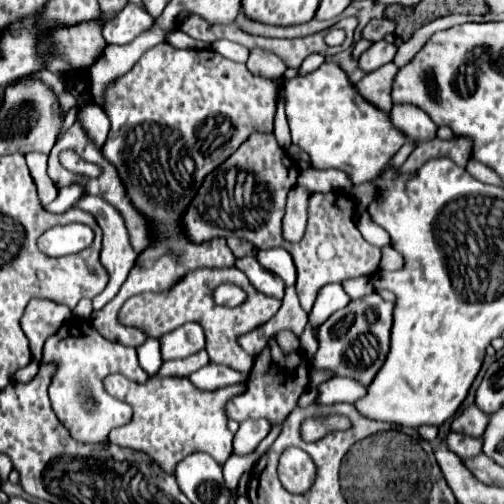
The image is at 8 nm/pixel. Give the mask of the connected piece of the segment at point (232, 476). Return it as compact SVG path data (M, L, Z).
M281 426L279 428L275 428L275 430L271 430L271 434L251 452L251 454L245 454L245 456L237 456L237 454L231 454L231 458L225 462L225 466L223 466L223 476L225 476L225 486L229 488L229 490L235 490L237 488L237 482L239 482L239 478L241 478L241 474L243 472L247 472L247 470L251 470L253 466L255 466L255 462L265 454L265 450L273 444L273 440L277 438L277 434L281 432Z

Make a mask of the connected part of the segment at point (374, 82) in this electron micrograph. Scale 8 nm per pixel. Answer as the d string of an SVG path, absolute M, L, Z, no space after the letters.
M389 62L385 66L381 66L379 70L367 74L359 84L357 84L357 90L371 102L375 104L377 108L389 112L391 106L393 106L393 100L391 100L391 86L393 86L393 76L399 72L399 68Z

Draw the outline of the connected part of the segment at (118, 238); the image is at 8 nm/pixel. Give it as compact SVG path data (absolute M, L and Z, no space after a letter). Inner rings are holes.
M87 196L87 198L83 198L83 200L79 202L79 206L77 206L77 208L83 208L83 210L91 212L91 214L95 216L97 224L103 228L103 250L101 250L101 262L103 262L103 266L109 270L109 276L111 276L111 278L109 278L107 288L105 288L99 296L95 296L95 298L93 298L93 308L95 308L95 310L99 310L99 308L101 308L101 306L105 306L109 300L113 300L113 298L115 298L115 294L119 292L119 288L121 288L121 284L125 282L127 274L129 274L129 272L131 272L131 268L135 266L139 252L137 252L137 250L133 250L133 246L131 246L129 232L127 232L127 228L125 228L123 216L121 216L121 214L117 212L117 208L113 208L109 202L101 200L101 196Z

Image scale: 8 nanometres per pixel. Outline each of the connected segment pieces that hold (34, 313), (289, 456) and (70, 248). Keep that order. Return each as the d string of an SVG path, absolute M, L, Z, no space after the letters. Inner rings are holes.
M31 300L21 316L21 328L25 336L29 338L31 356L33 360L41 362L43 356L43 344L57 328L71 316L71 310L63 304L57 304L53 300Z
M297 447L284 451L279 459L279 480L289 492L307 492L315 480L315 464L309 454Z
M83 224L57 226L47 230L39 238L39 250L45 256L63 256L63 254L79 252L81 248L87 248L93 242L93 238L95 238L93 230Z

